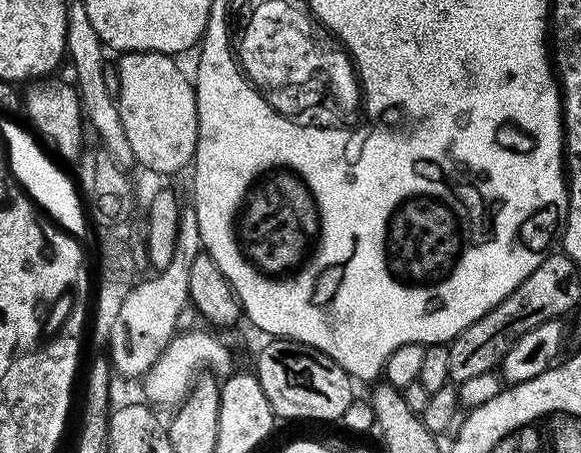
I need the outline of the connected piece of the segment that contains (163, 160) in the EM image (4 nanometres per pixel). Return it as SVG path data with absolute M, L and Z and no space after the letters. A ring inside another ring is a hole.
M130 51L119 56L120 64L114 67L118 77L118 90L115 91L116 108L120 110L120 120L122 129L126 129L126 141L130 141L132 158L138 164L141 163L148 171L157 171L160 175L172 175L175 171L180 171L189 166L196 157L196 142L198 141L198 105L196 104L196 89L193 80L176 64L177 60L171 55L159 55L157 51Z

